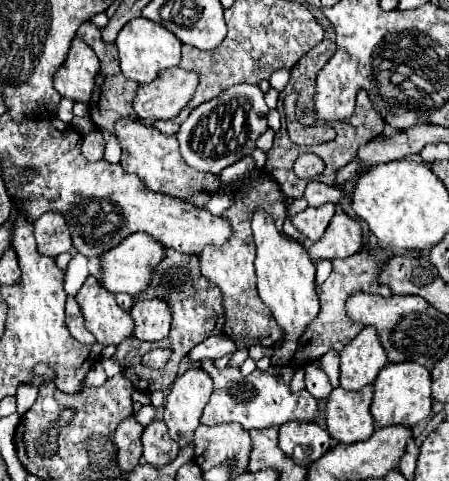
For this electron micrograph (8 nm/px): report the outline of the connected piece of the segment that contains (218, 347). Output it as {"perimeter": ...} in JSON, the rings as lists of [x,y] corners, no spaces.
{"perimeter":[[[221,334],[221,336],[211,336],[205,342],[199,342],[191,350],[191,354],[187,354],[187,358],[195,360],[195,362],[199,362],[201,358],[213,358],[213,360],[217,360],[217,358],[221,358],[225,354],[233,354],[235,350],[237,350],[235,342],[229,336]]]}

